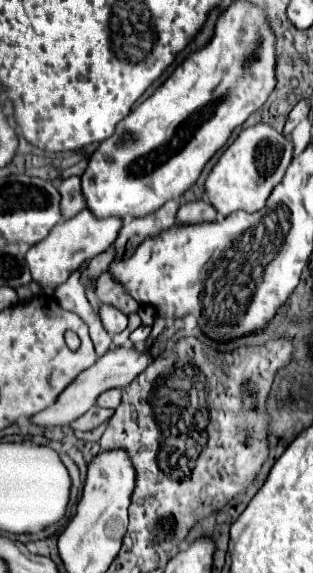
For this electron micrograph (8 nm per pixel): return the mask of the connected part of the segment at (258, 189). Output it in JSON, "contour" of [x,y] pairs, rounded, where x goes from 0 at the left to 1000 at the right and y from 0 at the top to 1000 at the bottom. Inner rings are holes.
{"contour":[[[818,216],[767,230],[767,237],[716,262],[690,290],[677,293],[652,328],[658,346],[696,366],[703,377],[728,377],[754,366],[824,370],[850,346],[863,342],[869,328],[901,314],[920,286],[933,279],[933,251],[927,244],[882,230],[856,216]]]}

